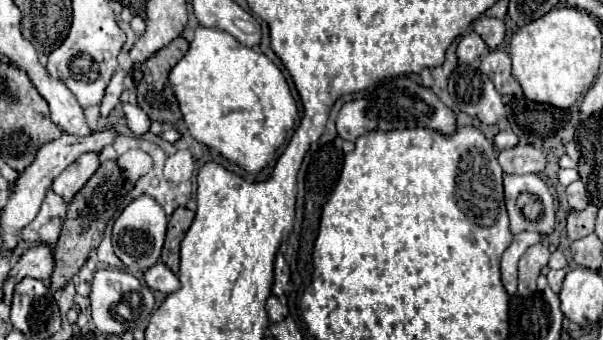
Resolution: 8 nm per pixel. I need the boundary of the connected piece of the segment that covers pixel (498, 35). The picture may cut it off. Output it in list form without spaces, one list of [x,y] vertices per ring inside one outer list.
[[[478,17],[472,25],[472,29],[484,39],[484,43],[490,47],[490,49],[496,49],[502,41],[504,41],[504,35],[506,35],[506,25],[502,19],[496,19],[496,17]]]

